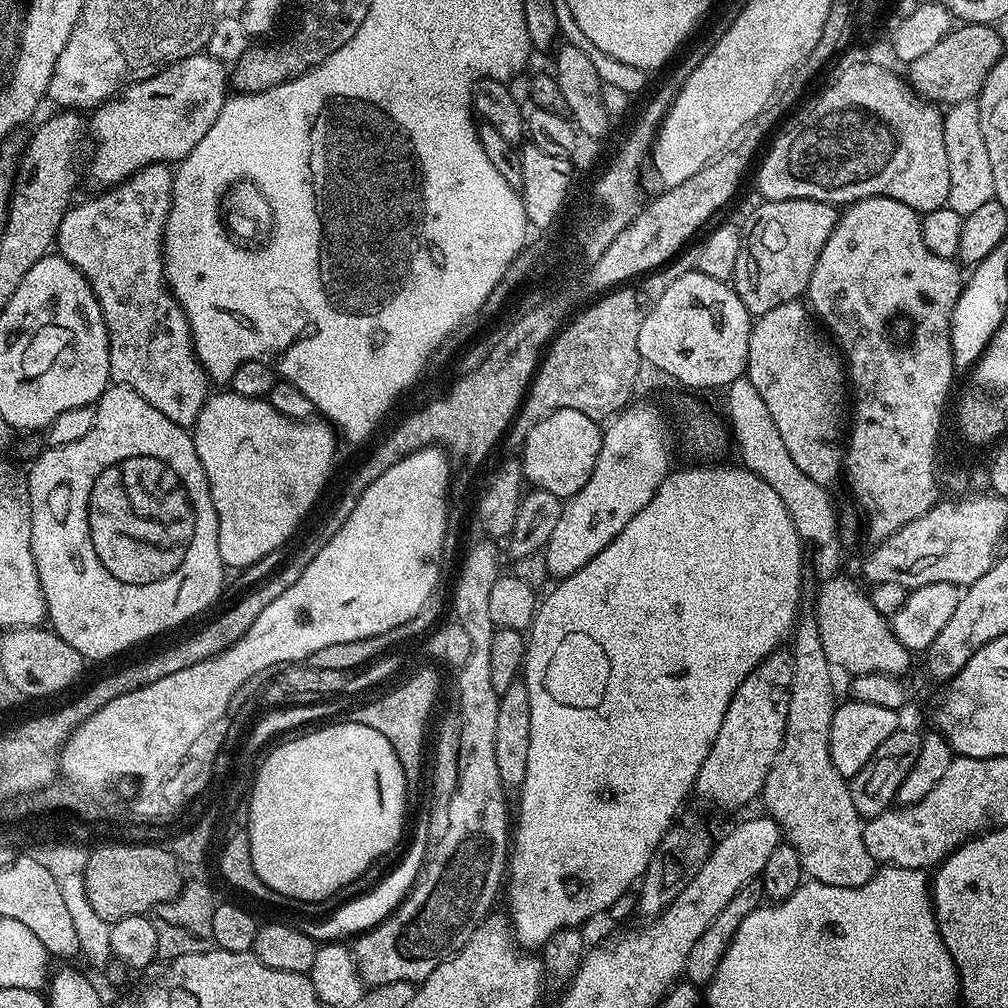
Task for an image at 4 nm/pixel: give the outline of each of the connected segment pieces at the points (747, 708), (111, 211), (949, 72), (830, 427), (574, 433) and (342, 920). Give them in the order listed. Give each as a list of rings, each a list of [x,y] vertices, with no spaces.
[[[788,650],[771,652],[744,679],[726,710],[718,738],[714,738],[714,746],[696,776],[695,795],[709,800],[716,808],[740,808],[761,795],[786,734],[793,682],[794,662]]]
[[[151,164],[135,172],[128,180],[123,180],[120,184],[113,184],[105,187],[103,190],[97,191],[100,192],[97,196],[92,196],[89,200],[82,201],[81,204],[79,202],[73,203],[62,218],[60,229],[56,235],[55,247],[58,249],[59,255],[64,256],[66,262],[73,264],[86,278],[86,282],[90,282],[94,294],[98,298],[98,306],[102,310],[102,318],[106,322],[106,330],[108,331],[111,379],[117,384],[124,384],[130,390],[142,394],[142,398],[146,398],[156,410],[162,414],[166,414],[166,418],[170,418],[170,422],[174,422],[183,428],[191,429],[192,425],[196,423],[205,400],[210,395],[210,389],[208,389],[210,381],[203,364],[200,363],[199,356],[196,354],[192,342],[192,327],[190,326],[190,322],[186,318],[182,306],[172,296],[172,291],[168,289],[168,282],[164,278],[164,231],[166,230],[168,215],[172,209],[173,175],[173,169],[169,165]]]
[[[961,23],[959,26],[953,27],[952,31],[946,34],[946,38],[942,38],[942,42],[938,42],[927,54],[922,54],[922,58],[918,58],[913,64],[907,65],[906,79],[917,96],[937,106],[951,106],[962,102],[964,99],[979,97],[980,88],[984,85],[985,78],[988,77],[990,70],[1006,52],[1004,40],[995,32],[996,30],[990,24]]]
[[[791,300],[782,306],[774,306],[774,310],[770,310],[766,314],[755,317],[752,333],[750,334],[750,354],[748,355],[746,376],[754,384],[755,389],[758,390],[759,397],[766,402],[766,407],[770,410],[775,425],[778,426],[779,437],[782,438],[787,453],[790,454],[799,470],[802,470],[802,473],[806,474],[807,477],[812,478],[814,482],[821,485],[832,486],[836,479],[839,481],[844,470],[844,454],[846,451],[846,361],[839,347],[818,327],[817,321],[810,315],[807,303],[800,300]]]
[[[553,411],[530,430],[519,453],[518,459],[524,470],[525,481],[532,488],[541,488],[561,498],[578,494],[578,490],[590,482],[590,474],[594,474],[603,437],[601,425],[581,411]]]
[[[424,800],[416,814],[416,826],[412,842],[400,864],[388,873],[372,890],[348,901],[340,908],[336,909],[326,920],[306,920],[299,923],[300,932],[306,934],[311,940],[317,943],[333,943],[349,936],[357,936],[376,927],[381,921],[395,911],[397,905],[407,896],[409,889],[416,883],[417,875],[424,864],[426,850],[429,844],[429,826],[432,817],[432,805]]]

